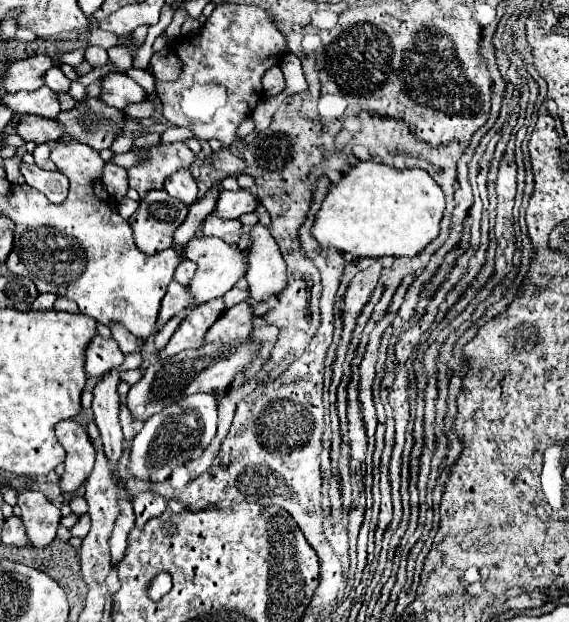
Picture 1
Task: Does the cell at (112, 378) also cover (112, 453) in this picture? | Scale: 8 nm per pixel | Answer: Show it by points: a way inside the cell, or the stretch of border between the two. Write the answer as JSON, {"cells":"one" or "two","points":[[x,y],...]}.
{"cells":"one","points":[[115,454]]}

